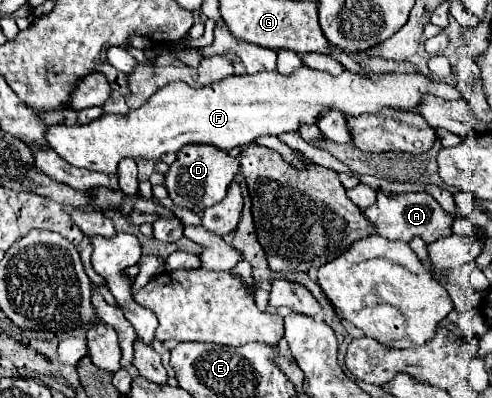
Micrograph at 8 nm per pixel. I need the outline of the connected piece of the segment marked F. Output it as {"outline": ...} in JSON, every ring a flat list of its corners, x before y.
{"outline":[[299,67,291,75,281,75,279,71,263,71,255,75,249,75,249,73,229,75,205,87,189,87,183,81,175,81,175,83,169,83,165,89,159,89,147,101,147,105,131,111,127,117,101,115,99,119,87,125,51,125,47,131,47,141,51,149,55,149,67,163,75,167,101,171,101,173,115,173,117,163,123,157,159,159,163,153,165,155,177,153,179,147,189,143,207,143,207,145,215,145,219,149,229,151,233,147,249,145,261,135,281,135,289,131,299,131,303,125,315,125,317,119,329,109,341,111,347,117,359,117,363,113,375,115,385,107,399,109,399,111,417,111,425,95,435,95,445,101,463,97,457,87,443,81,429,79,423,73,377,73,373,77,373,75,343,71,341,75,329,75,309,67]]}

